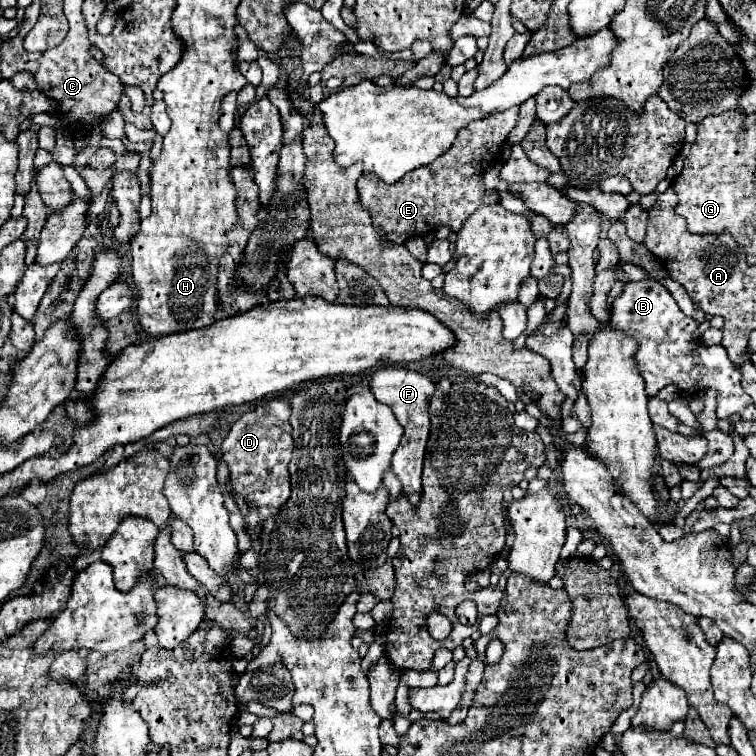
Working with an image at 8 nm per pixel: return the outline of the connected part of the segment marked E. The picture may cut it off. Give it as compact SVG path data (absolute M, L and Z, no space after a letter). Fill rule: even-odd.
M519 106L509 110L489 114L487 118L475 120L463 130L459 130L451 150L441 154L429 166L419 166L419 170L411 170L395 184L385 184L373 176L361 176L357 182L361 206L371 214L373 226L385 232L383 244L395 246L403 244L411 236L427 234L435 228L449 226L459 232L463 222L481 208L483 204L497 204L499 196L495 190L483 192L481 174L497 158L501 144L507 140L507 134L515 128L519 120Z

